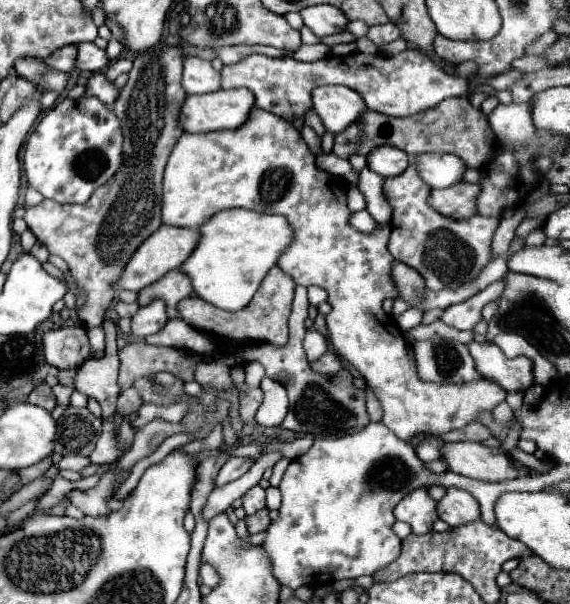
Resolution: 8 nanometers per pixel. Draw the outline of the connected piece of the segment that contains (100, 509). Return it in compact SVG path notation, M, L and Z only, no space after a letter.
M113 467L109 473L103 475L99 485L95 485L93 489L87 489L87 491L73 489L65 497L71 505L81 509L85 515L93 515L93 517L107 515L109 513L107 499L111 497L111 491L113 491L115 483L117 483L117 475L115 475L115 467Z

